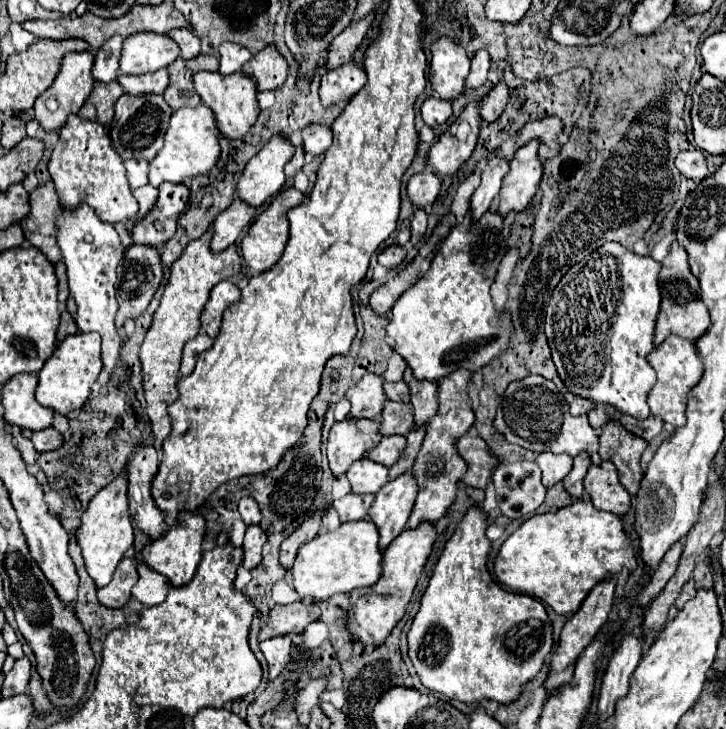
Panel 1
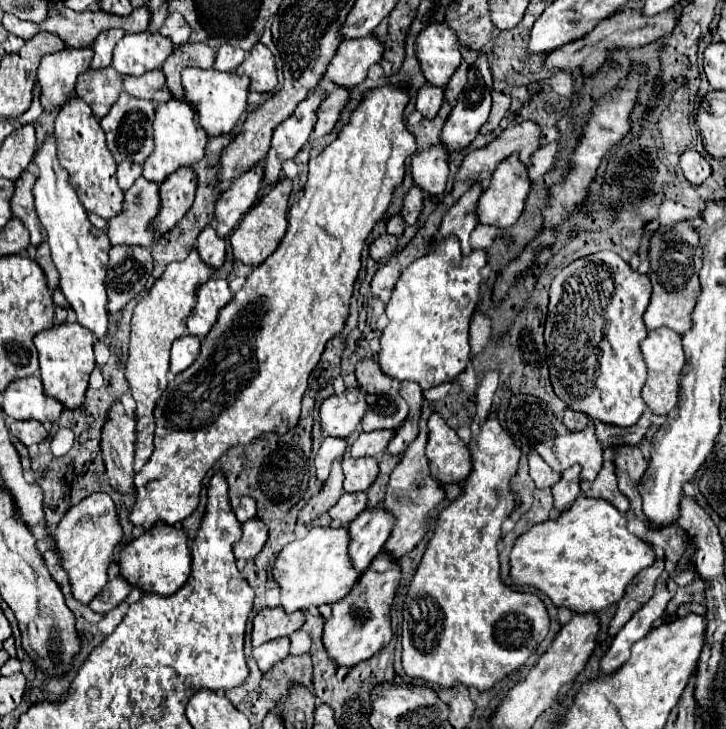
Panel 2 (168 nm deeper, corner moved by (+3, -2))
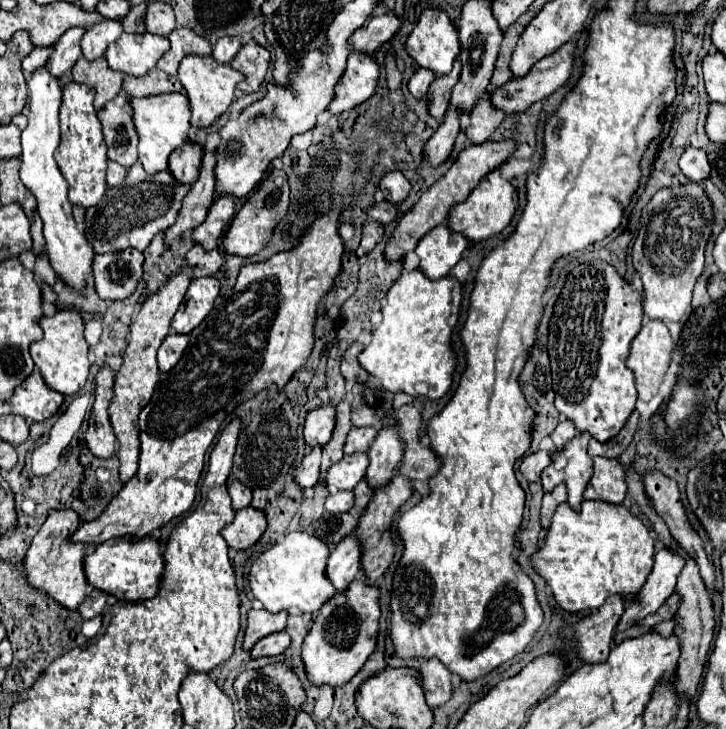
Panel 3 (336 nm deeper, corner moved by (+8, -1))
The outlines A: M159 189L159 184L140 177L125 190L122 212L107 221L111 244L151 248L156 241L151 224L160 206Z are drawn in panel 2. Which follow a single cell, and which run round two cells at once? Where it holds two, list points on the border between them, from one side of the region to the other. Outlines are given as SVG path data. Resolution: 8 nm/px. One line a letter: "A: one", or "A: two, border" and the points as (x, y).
A: one

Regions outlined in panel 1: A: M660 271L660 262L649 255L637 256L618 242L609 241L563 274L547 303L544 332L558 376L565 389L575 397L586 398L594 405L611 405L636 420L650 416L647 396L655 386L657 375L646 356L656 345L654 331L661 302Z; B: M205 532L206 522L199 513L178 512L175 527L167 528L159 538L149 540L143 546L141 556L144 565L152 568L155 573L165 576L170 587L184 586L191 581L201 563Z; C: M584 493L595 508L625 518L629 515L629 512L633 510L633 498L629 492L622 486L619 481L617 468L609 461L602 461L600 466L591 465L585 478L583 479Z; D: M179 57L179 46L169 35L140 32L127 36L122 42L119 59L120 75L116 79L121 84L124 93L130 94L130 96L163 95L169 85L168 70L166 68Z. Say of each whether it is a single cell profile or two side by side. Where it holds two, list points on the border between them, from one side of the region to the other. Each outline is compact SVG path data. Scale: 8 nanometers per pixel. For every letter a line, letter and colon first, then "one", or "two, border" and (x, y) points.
A: one
B: one
C: one
D: two, border (165, 69), (160, 68), (152, 72), (140, 74), (122, 73), (120, 75)

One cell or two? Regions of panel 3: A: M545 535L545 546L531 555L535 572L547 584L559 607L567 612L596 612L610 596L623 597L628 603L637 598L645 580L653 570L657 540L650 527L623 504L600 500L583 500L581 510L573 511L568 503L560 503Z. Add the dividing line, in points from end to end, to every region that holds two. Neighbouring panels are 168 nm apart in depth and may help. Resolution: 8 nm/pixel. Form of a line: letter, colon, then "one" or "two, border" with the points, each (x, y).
A: one

